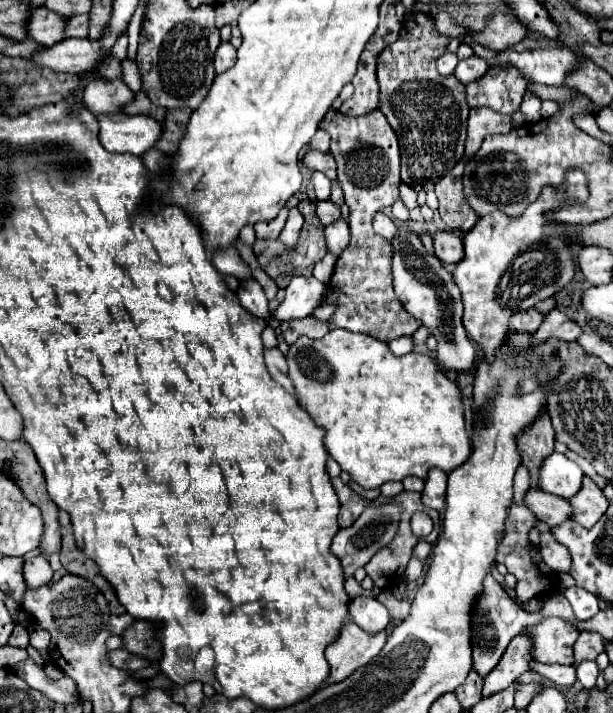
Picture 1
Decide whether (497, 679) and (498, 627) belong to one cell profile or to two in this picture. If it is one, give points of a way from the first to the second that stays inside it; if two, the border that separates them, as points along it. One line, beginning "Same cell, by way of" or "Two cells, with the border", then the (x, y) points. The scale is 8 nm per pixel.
Two cells, with the border (483, 679), (498, 665), (504, 652), (507, 650), (508, 644), (516, 636), (523, 633)

